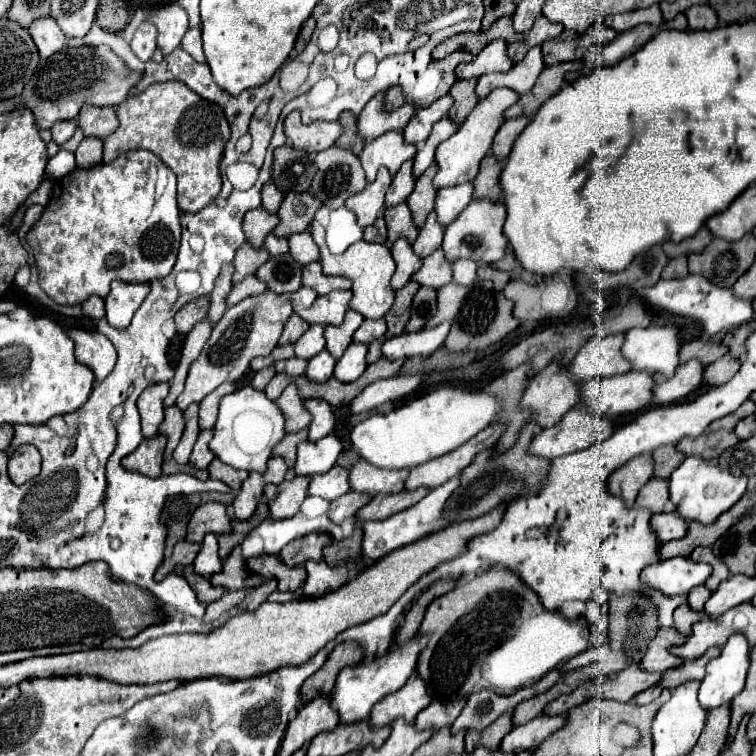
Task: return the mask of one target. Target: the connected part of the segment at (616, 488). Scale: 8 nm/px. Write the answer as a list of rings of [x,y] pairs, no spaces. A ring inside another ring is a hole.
[[[638,455],[638,459],[630,459],[610,475],[608,481],[610,491],[614,495],[620,495],[626,501],[626,505],[632,507],[640,487],[652,477],[652,471],[654,471],[652,455]]]

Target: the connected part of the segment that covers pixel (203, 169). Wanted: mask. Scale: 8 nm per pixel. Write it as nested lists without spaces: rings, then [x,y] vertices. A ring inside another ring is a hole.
[[[168,81],[164,85],[152,85],[144,93],[124,99],[116,107],[116,115],[118,115],[120,127],[110,137],[104,139],[104,159],[102,161],[110,163],[120,153],[130,151],[130,149],[148,149],[148,151],[160,155],[162,161],[178,177],[178,207],[184,213],[198,213],[220,193],[222,177],[220,177],[218,165],[220,165],[220,157],[224,153],[224,145],[230,139],[230,127],[228,127],[226,115],[220,109],[220,105],[212,105],[210,101],[196,95],[180,81]]]

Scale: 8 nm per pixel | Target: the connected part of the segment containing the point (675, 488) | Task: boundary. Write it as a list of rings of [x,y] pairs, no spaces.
[[[686,457],[684,463],[670,475],[670,499],[676,503],[678,513],[686,521],[700,521],[704,525],[716,523],[716,519],[736,505],[746,493],[748,477],[734,477],[730,471],[718,467],[716,461],[706,461],[702,457]]]

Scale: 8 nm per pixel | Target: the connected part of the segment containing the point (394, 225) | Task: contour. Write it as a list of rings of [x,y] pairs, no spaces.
[[[406,201],[400,205],[388,207],[384,211],[384,219],[388,223],[388,245],[392,245],[394,239],[398,239],[398,235],[408,237],[410,243],[414,243],[414,239],[418,237],[418,227],[414,227],[414,219],[410,215]]]

